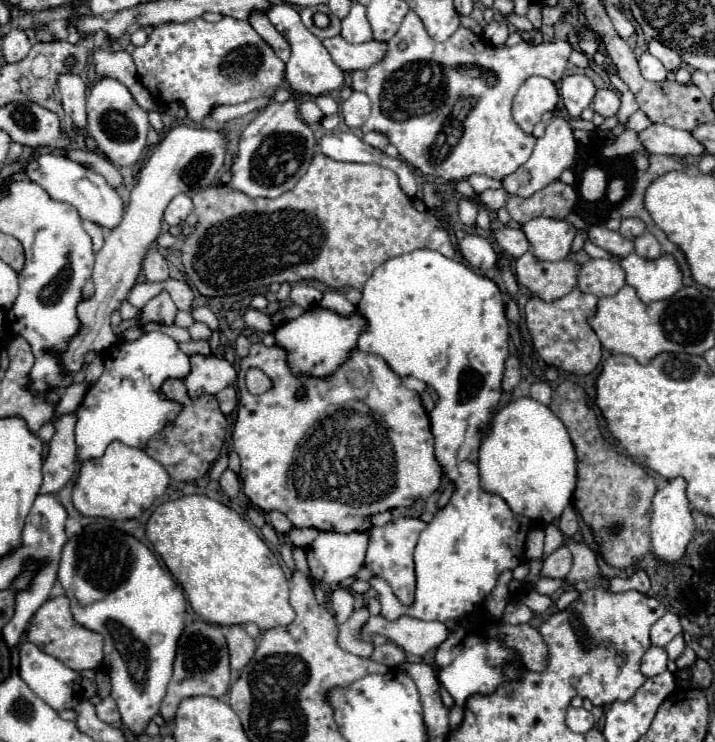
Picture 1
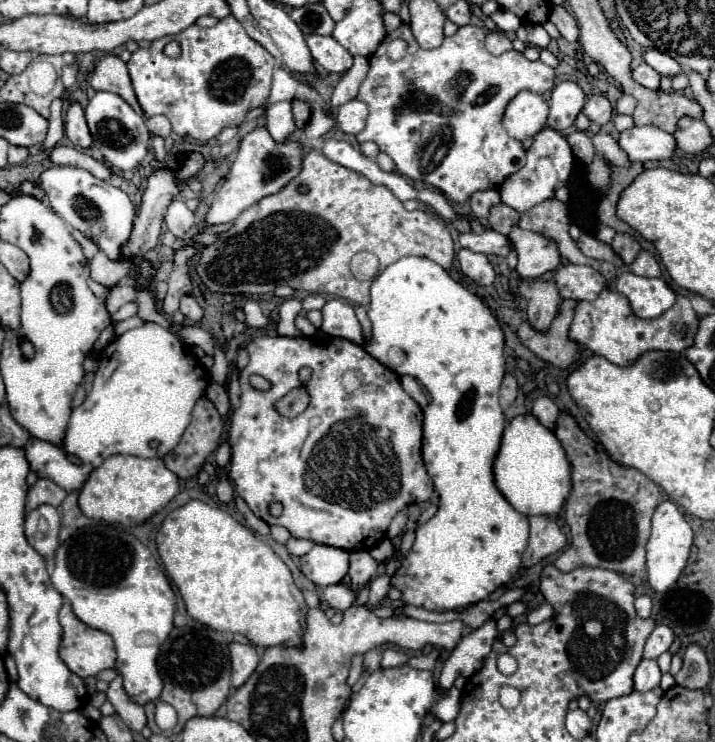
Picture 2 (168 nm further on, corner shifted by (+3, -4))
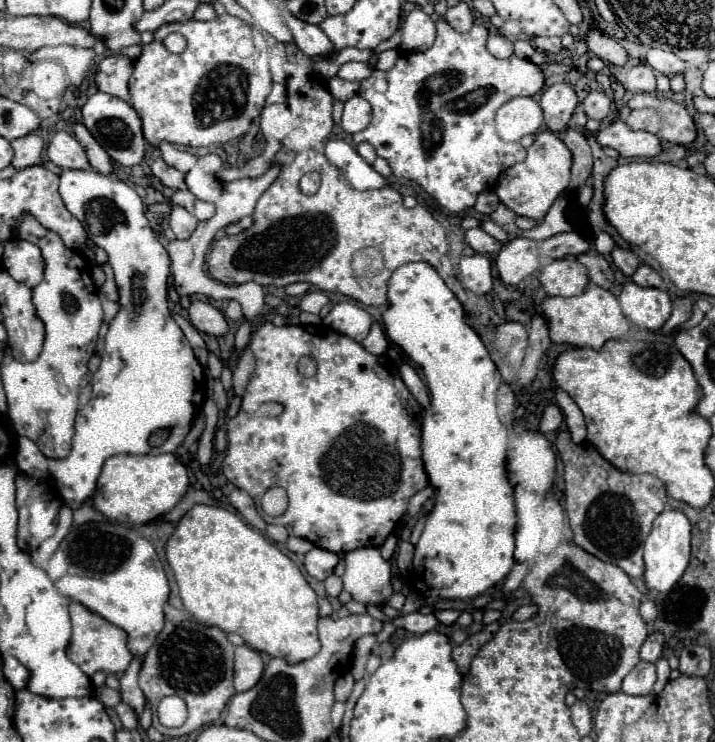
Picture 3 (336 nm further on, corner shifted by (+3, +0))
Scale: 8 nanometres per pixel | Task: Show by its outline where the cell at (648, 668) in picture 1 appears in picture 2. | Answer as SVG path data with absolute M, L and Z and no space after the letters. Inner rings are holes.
M642 659L640 665L636 667L636 673L634 673L634 689L636 691L656 689L660 685L660 677L662 677L662 673L660 673L656 661Z

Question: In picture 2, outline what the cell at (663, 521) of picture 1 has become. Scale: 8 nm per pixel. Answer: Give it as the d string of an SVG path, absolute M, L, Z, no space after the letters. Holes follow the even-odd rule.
M664 501L656 507L652 515L652 535L646 543L646 573L648 583L654 591L668 591L680 577L680 573L686 567L688 555L692 547L692 529L686 523L684 515L678 511L678 507L672 501Z

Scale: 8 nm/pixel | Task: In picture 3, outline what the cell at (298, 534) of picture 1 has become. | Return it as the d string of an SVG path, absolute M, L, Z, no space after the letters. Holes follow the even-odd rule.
M288 537L286 541L286 547L294 553L308 553L314 545L308 541L308 539L300 539L300 537Z

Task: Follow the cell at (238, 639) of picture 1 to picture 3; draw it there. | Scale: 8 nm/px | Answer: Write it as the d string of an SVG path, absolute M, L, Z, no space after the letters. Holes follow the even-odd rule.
M238 645L234 657L234 689L238 693L248 691L258 683L262 671L264 671L264 661L260 653L248 645Z

